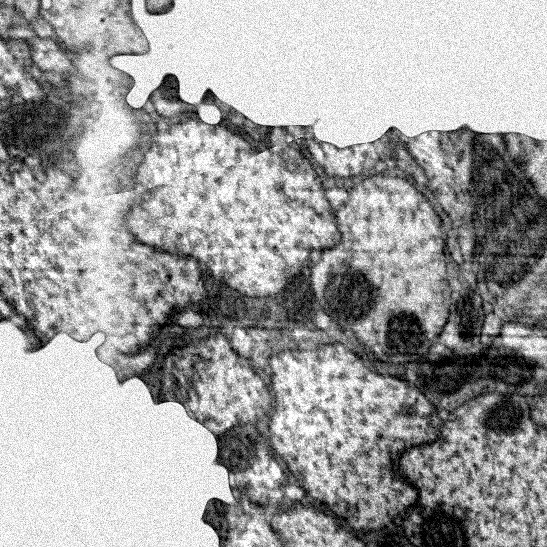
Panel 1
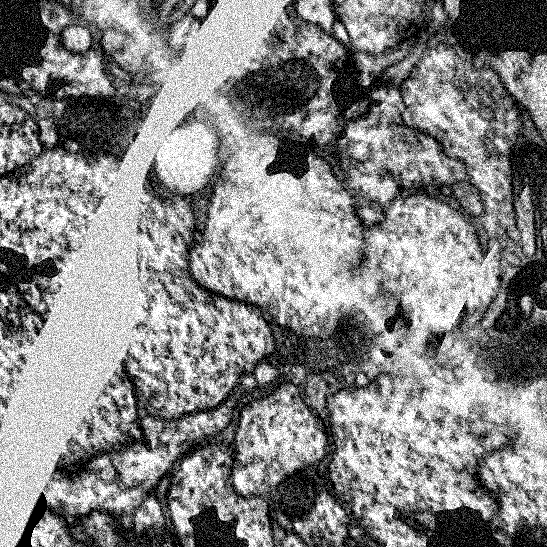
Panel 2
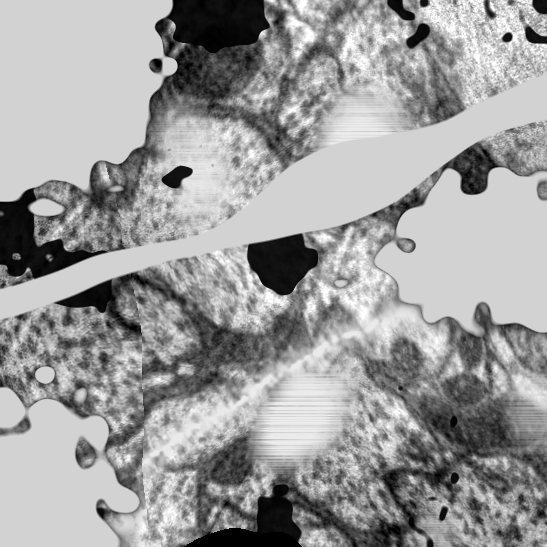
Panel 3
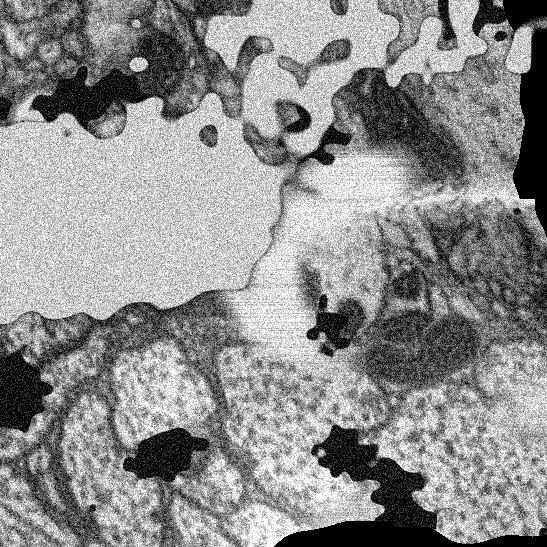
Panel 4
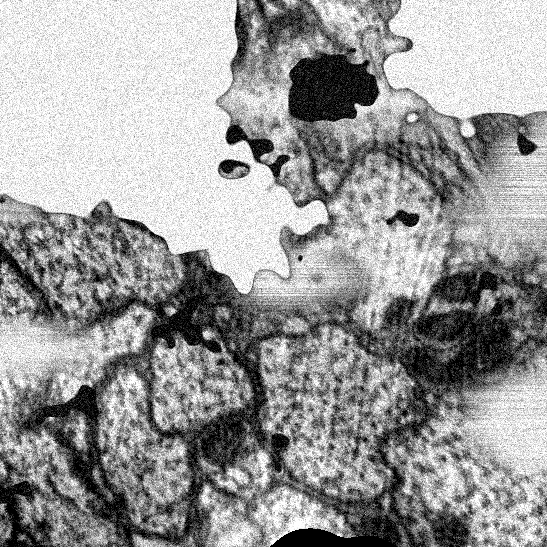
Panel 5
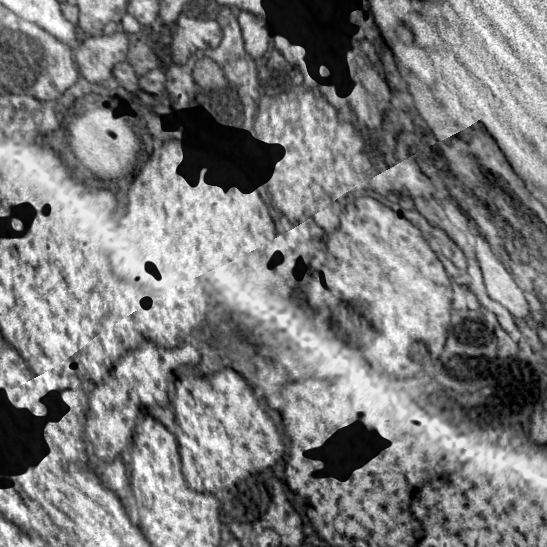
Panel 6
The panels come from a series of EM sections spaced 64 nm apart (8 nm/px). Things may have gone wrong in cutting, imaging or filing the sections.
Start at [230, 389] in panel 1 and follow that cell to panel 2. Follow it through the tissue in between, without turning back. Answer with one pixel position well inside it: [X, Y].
[275, 438]

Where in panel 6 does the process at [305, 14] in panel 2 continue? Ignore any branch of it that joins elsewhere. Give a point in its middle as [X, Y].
[256, 34]

